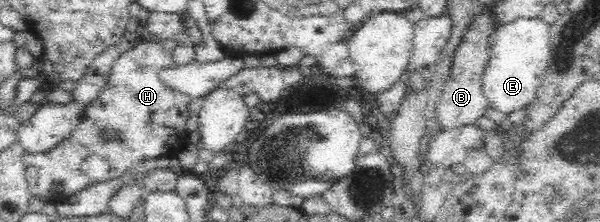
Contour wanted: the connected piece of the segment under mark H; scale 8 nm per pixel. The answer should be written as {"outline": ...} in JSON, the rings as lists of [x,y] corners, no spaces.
{"outline":[[[143,36],[133,49],[120,56],[120,59],[112,65],[110,79],[106,89],[100,93],[98,99],[88,105],[84,119],[80,127],[74,131],[74,135],[66,143],[54,147],[48,153],[40,153],[36,156],[26,153],[25,167],[28,190],[31,195],[37,197],[37,205],[42,199],[48,201],[60,201],[62,197],[72,197],[95,183],[109,180],[122,175],[125,170],[132,169],[134,165],[146,161],[146,159],[158,159],[161,157],[173,158],[186,145],[188,129],[186,123],[190,119],[190,101],[192,96],[182,92],[180,88],[168,86],[160,73],[172,71],[179,66],[174,59],[172,50],[166,49],[160,39]]]}

